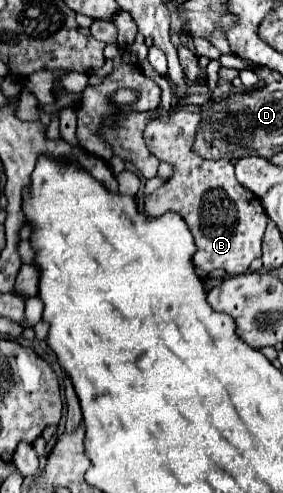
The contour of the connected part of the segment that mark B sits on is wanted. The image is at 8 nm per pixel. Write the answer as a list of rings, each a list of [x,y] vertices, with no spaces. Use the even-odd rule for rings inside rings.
[[[179,109],[177,113],[173,113],[167,123],[151,121],[147,125],[147,129],[143,133],[147,147],[161,161],[173,163],[175,173],[163,187],[159,187],[157,191],[153,191],[151,195],[145,197],[145,213],[151,217],[157,217],[157,215],[165,213],[167,209],[179,213],[187,221],[193,237],[195,237],[197,253],[195,253],[193,261],[195,261],[197,269],[201,269],[203,273],[211,273],[213,269],[225,269],[229,275],[239,275],[239,273],[245,273],[249,269],[249,263],[261,255],[261,237],[263,237],[263,231],[267,225],[267,215],[265,215],[261,201],[253,193],[249,193],[243,185],[239,185],[239,181],[235,179],[235,173],[233,173],[233,163],[229,159],[209,161],[193,151],[193,143],[195,143],[195,135],[197,135],[199,127],[201,127],[201,115],[189,113],[185,109]]]

